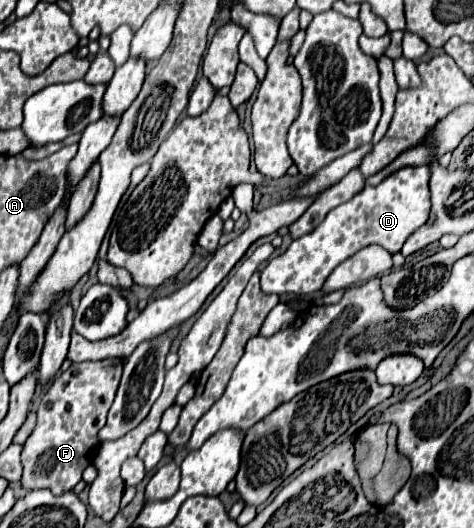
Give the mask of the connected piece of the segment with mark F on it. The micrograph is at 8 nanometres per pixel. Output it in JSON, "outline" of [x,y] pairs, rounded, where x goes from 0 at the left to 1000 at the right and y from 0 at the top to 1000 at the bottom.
{"outline":[[[253,678],[152,689],[139,705],[110,716],[80,777],[76,807],[46,841],[46,902],[42,920],[55,928],[105,928],[114,939],[148,932],[207,852],[207,814],[224,803],[224,784],[241,761],[257,708]]]}

